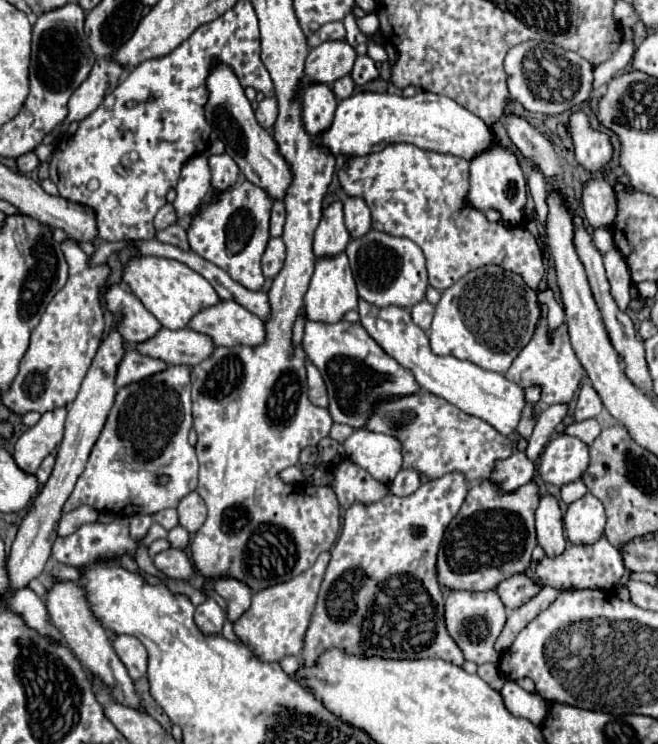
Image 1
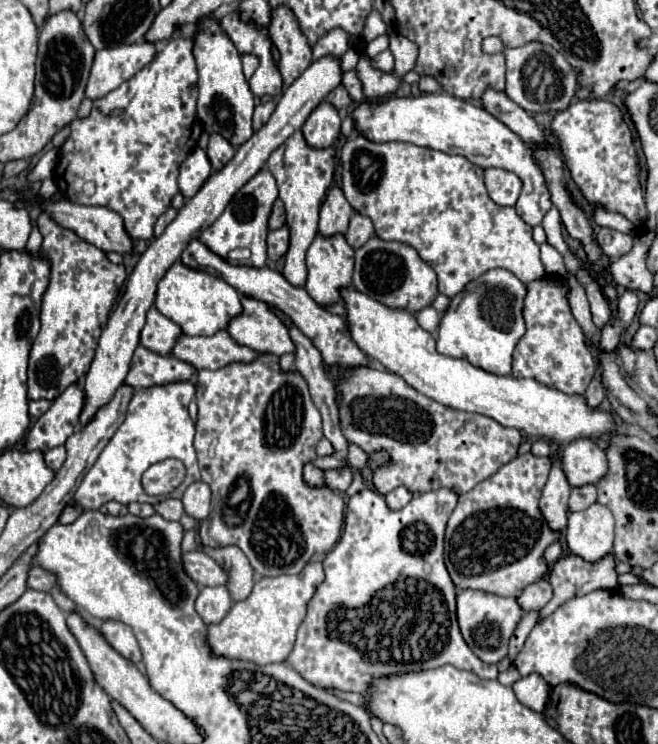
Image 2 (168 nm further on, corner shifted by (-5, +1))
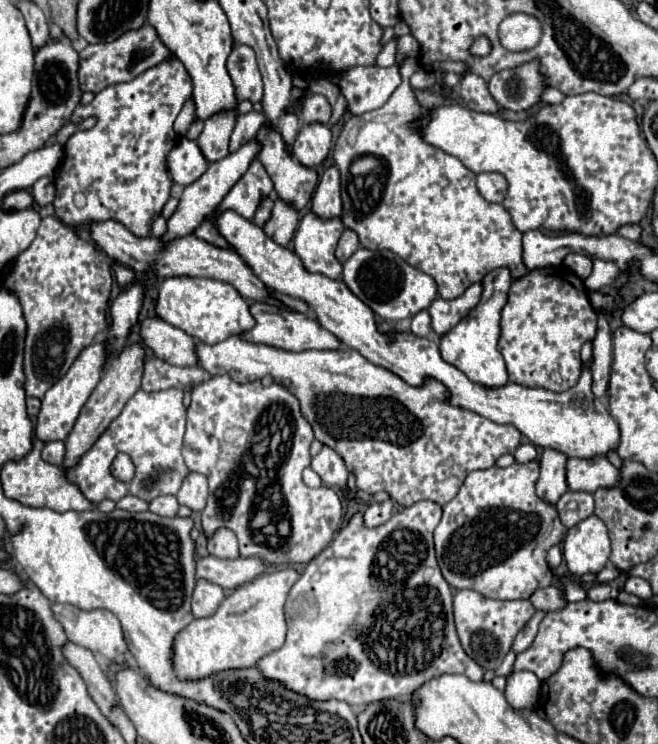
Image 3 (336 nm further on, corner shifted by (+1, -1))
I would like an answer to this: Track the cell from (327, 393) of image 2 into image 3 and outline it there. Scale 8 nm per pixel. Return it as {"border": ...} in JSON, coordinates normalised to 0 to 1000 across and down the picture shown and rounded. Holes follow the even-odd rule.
{"border":[[[489,602],[483,613],[474,616],[471,629],[489,642],[495,653],[511,653],[517,659],[526,659],[526,645],[529,645],[529,632],[523,618],[505,605],[505,602]]]}

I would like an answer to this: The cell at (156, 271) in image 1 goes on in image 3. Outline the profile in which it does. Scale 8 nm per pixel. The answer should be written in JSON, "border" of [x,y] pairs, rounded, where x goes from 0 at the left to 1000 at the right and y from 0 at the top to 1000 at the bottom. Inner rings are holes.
{"border":[[[252,374],[243,382],[237,422],[313,462],[331,462],[350,452],[371,449],[389,435],[377,403],[368,401],[356,384],[322,374]]]}

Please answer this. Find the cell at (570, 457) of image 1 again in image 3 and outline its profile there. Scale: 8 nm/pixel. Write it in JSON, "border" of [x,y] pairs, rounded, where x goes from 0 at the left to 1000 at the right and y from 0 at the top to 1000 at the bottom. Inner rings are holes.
{"border":[[[906,613],[897,618],[866,616],[860,645],[866,659],[884,659],[903,664],[909,656],[939,653],[942,632],[933,629],[921,613]]]}

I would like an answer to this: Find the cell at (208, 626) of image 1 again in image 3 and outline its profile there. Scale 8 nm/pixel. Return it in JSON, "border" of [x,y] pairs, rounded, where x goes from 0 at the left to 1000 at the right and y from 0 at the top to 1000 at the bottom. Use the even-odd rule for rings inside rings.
{"border":[[[301,777],[298,790],[295,790],[295,801],[292,801],[295,831],[319,828],[319,823],[325,823],[325,817],[331,817],[331,812],[337,806],[340,806],[340,793],[331,785],[322,785],[310,777]]]}

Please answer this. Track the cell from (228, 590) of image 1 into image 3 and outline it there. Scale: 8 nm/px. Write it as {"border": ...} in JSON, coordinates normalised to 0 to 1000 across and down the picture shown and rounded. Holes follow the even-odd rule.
{"border":[[[331,710],[319,723],[316,723],[316,742],[331,750],[362,750],[362,726],[359,718],[347,710]]]}

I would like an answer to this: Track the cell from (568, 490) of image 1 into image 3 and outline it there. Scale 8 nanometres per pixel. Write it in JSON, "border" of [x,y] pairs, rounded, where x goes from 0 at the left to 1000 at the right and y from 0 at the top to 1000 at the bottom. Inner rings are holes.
{"border":[[[866,659],[848,672],[845,683],[848,683],[854,704],[860,710],[869,710],[872,704],[884,702],[891,694],[903,691],[903,669],[894,661],[869,661]]]}

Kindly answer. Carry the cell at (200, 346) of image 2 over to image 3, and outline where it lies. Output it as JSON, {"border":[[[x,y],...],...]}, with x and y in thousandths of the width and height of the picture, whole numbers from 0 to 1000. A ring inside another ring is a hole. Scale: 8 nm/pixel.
{"border":[[[350,452],[322,465],[301,460],[301,489],[322,505],[347,503],[362,516],[395,511],[410,503],[419,516],[432,519],[453,535],[456,554],[471,567],[480,591],[520,613],[529,634],[541,640],[544,656],[559,664],[587,659],[608,680],[626,680],[638,672],[675,680],[696,664],[711,634],[748,629],[763,610],[781,610],[793,591],[793,583],[778,570],[754,570],[717,551],[687,546],[681,540],[684,527],[672,513],[647,508],[641,519],[623,519],[599,500],[556,484],[538,468],[438,473],[404,462],[374,460],[365,452]]]}

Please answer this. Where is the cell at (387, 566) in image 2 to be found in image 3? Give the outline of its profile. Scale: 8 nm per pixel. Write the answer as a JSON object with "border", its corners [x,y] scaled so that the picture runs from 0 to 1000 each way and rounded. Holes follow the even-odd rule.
{"border":[[[653,672],[644,675],[632,675],[623,683],[614,683],[608,688],[602,688],[587,704],[574,707],[574,710],[556,710],[550,704],[550,691],[538,691],[529,702],[526,710],[520,710],[514,715],[514,720],[505,726],[505,731],[498,731],[477,753],[471,753],[462,761],[459,774],[453,777],[453,782],[444,788],[435,812],[432,812],[432,828],[435,828],[435,841],[438,841],[438,852],[432,866],[404,879],[401,884],[392,887],[389,898],[398,903],[401,911],[407,914],[419,914],[429,922],[435,922],[438,927],[459,933],[471,941],[523,941],[538,952],[550,952],[562,944],[574,944],[574,941],[587,941],[587,938],[620,938],[626,935],[641,919],[647,919],[657,911],[666,911],[672,906],[705,906],[720,917],[729,917],[736,909],[736,901],[705,876],[705,871],[699,868],[693,844],[690,844],[690,828],[687,828],[687,793],[681,788],[681,782],[675,780],[666,755],[663,755],[663,745],[660,745],[660,726],[657,726],[657,715],[666,704],[672,694],[672,683]]]}

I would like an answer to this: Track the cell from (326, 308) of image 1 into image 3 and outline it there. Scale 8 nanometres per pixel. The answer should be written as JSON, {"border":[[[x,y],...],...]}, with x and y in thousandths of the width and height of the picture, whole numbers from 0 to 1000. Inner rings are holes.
{"border":[[[474,282],[459,290],[447,317],[447,339],[459,347],[465,363],[517,374],[520,355],[508,344],[508,328],[520,312],[523,301],[517,293],[486,293]]]}

